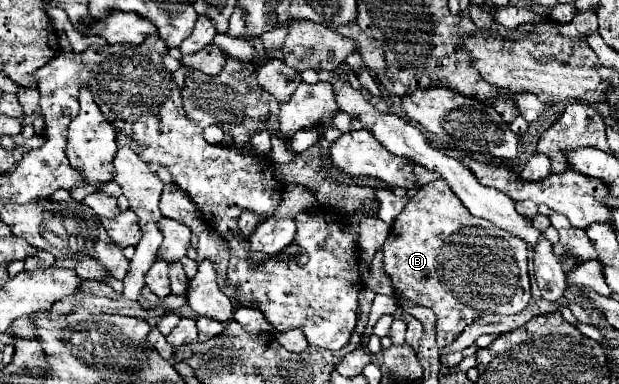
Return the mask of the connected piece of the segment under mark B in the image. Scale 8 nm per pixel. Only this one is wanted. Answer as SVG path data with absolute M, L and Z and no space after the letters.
M444 179L430 181L418 189L418 193L408 201L404 211L392 223L390 235L382 245L384 269L392 279L392 287L402 301L412 301L422 307L430 307L436 313L438 323L438 347L450 345L466 325L484 315L514 315L520 313L530 301L530 279L528 279L528 247L524 241L508 235L486 219L470 215L460 203L454 191Z

